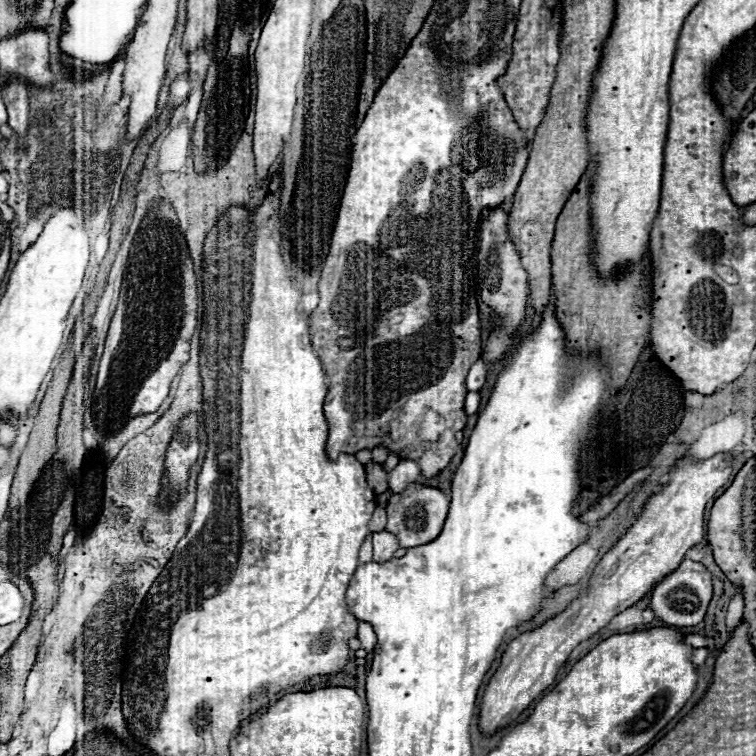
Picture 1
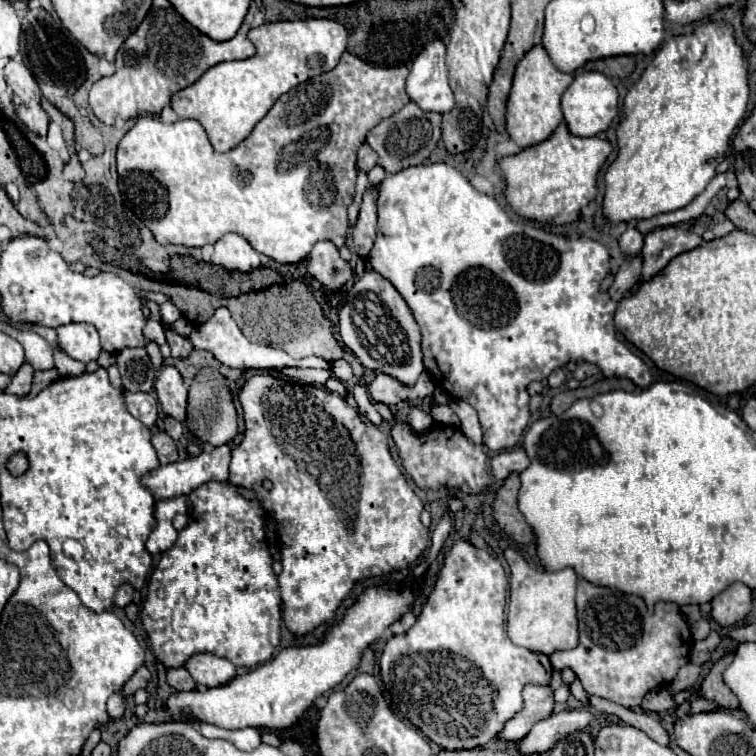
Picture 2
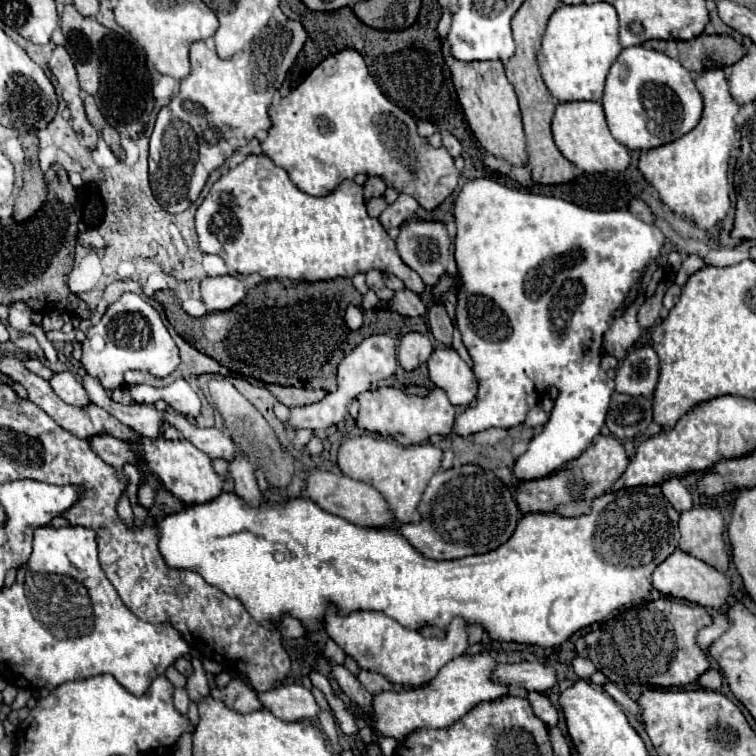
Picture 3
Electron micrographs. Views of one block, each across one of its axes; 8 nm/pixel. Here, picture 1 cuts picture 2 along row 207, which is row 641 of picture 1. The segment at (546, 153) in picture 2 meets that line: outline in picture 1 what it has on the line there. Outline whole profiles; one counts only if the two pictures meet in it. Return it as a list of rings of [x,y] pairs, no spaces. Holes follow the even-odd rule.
[[[718,452],[708,460],[692,460],[688,454],[680,458],[668,472],[668,482],[662,490],[652,494],[642,516],[626,530],[616,546],[604,554],[594,568],[588,588],[572,600],[572,604],[542,624],[540,628],[514,638],[500,660],[498,670],[490,678],[480,706],[478,730],[492,736],[496,730],[518,720],[518,716],[554,684],[556,672],[564,666],[570,652],[592,638],[598,630],[610,624],[614,616],[634,606],[646,592],[654,590],[668,574],[672,574],[684,554],[704,538],[704,508],[708,500],[728,482],[732,472],[732,458],[728,452]]]

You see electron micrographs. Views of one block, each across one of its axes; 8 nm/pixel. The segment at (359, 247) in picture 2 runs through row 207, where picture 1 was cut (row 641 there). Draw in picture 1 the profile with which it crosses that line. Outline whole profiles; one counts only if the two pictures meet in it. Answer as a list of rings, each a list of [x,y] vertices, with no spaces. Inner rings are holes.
[[[360,622],[358,640],[362,642],[364,650],[372,650],[376,646],[376,634],[374,634],[374,630],[372,630],[372,626],[368,622]]]

